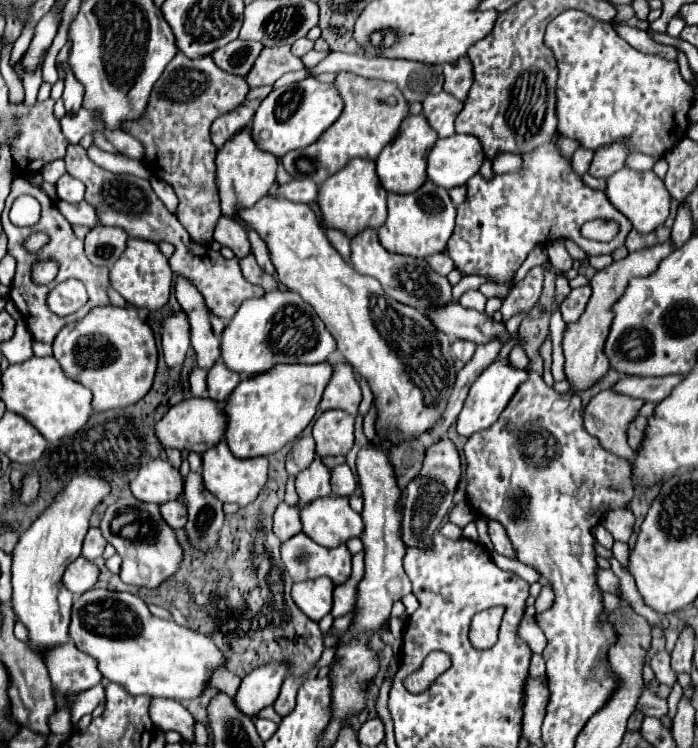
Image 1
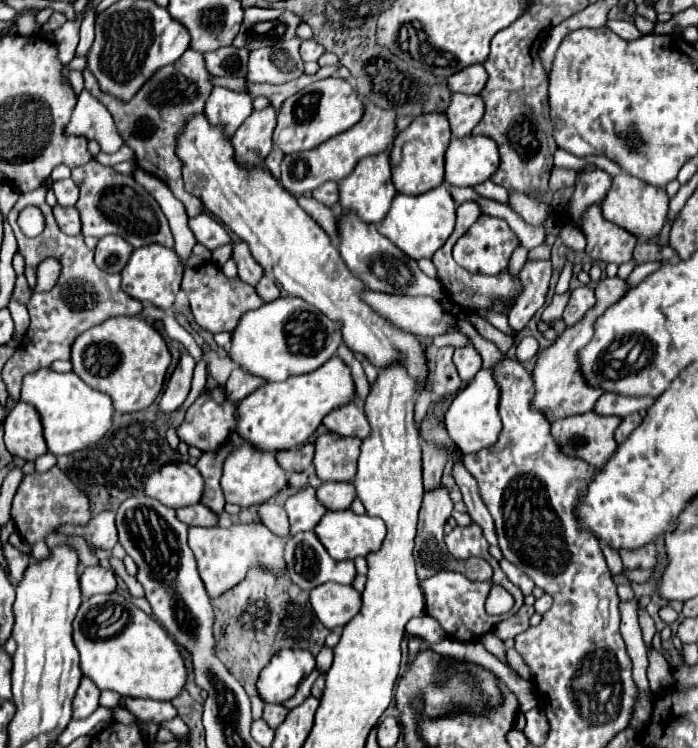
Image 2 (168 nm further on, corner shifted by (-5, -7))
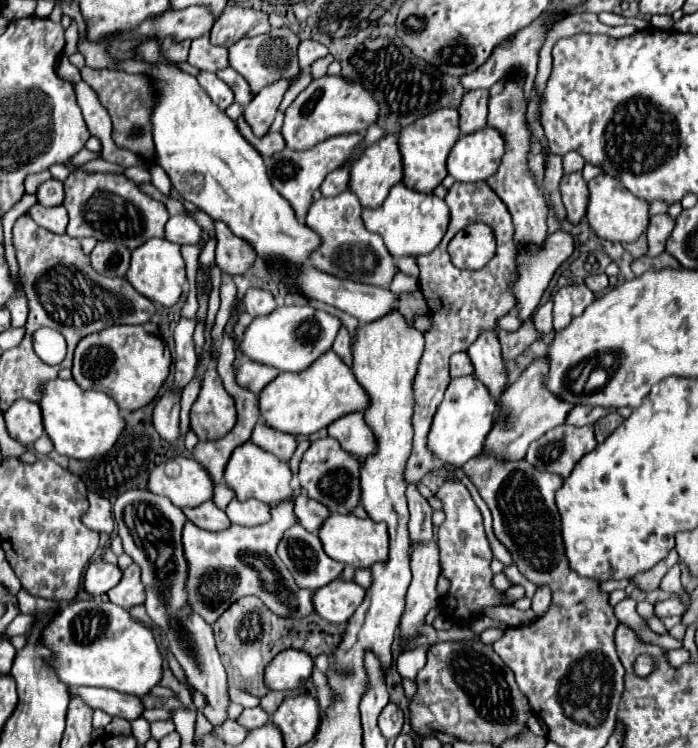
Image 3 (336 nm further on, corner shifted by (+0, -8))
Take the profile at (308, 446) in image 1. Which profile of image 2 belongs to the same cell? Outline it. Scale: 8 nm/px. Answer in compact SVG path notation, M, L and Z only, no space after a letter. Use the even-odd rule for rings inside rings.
M304 443L296 449L290 451L280 451L276 455L278 465L286 471L286 473L302 473L312 465L314 459L314 445L312 443Z

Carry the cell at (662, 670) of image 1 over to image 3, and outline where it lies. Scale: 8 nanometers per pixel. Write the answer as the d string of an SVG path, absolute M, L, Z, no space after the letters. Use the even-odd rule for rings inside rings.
M671 550L671 552L669 552L669 556L667 556L665 560L661 560L661 562L659 562L655 568L651 568L649 572L637 574L637 576L633 578L633 582L635 582L635 584L639 584L639 588L641 588L643 592L651 592L651 590L659 588L661 578L667 574L667 570L669 570L677 560L679 560L677 552L675 552L675 550Z

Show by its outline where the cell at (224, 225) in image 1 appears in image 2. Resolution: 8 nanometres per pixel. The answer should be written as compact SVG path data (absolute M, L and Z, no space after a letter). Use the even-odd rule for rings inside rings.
M202 213L196 219L190 219L190 229L198 243L208 247L210 251L222 245L234 245L234 239L228 235L222 223L218 223L212 215Z

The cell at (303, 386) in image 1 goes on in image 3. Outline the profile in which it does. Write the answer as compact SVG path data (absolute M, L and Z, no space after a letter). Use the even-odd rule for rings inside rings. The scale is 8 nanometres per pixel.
M325 352L307 368L307 372L281 372L263 392L259 394L259 412L261 420L281 432L293 436L309 436L321 428L327 428L331 422L343 414L363 412L369 406L369 396L355 380L351 368L335 356L335 352Z

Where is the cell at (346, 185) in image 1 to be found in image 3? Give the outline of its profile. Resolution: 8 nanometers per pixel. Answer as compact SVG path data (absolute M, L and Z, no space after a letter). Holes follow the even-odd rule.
M385 134L379 142L367 146L363 150L363 154L355 160L355 164L351 166L349 188L351 188L351 192L357 194L361 206L365 206L365 208L379 208L379 204L383 204L383 200L387 198L389 190L401 178L403 178L403 162L401 162L401 152L399 152L399 144L397 144L397 136Z

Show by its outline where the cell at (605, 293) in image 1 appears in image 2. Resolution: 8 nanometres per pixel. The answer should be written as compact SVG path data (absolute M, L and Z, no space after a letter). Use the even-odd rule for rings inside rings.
M604 277L600 279L600 283L596 285L596 305L586 311L586 315L572 327L568 327L546 351L538 353L536 359L536 369L534 369L534 383L536 383L536 395L532 399L532 407L534 409L542 409L546 411L546 415L556 421L568 415L578 415L584 411L592 411L594 403L598 401L598 397L604 391L596 391L594 387L588 387L588 383L584 383L584 377L580 377L580 361L578 361L578 351L590 343L592 335L594 335L594 323L596 319L612 305L616 303L622 295L626 295L628 291L628 281L620 279L620 277Z

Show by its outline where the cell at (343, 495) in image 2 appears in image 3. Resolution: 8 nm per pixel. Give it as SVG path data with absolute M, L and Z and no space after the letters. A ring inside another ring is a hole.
M301 492L293 500L293 508L295 508L297 522L309 532L317 532L325 522L325 518L329 516L329 510L321 502L315 502L309 496L305 496L305 492Z

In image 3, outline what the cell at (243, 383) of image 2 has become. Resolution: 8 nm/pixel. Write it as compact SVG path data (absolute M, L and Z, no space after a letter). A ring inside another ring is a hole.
M243 362L237 370L237 382L239 386L259 394L273 378L277 378L277 374L279 374L277 368L255 364L255 362Z

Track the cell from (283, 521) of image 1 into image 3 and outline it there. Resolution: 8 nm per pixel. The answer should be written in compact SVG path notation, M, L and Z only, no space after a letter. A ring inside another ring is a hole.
M253 498L245 502L231 500L225 512L233 524L241 524L241 526L257 526L271 520L271 508Z

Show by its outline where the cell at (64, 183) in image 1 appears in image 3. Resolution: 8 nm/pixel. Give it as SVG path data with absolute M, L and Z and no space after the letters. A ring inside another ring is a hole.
M51 178L51 180L43 182L43 184L37 188L37 194L35 194L35 196L37 196L37 202L39 202L41 206L59 206L59 204L63 202L63 196L65 196L65 192L63 192L63 182Z

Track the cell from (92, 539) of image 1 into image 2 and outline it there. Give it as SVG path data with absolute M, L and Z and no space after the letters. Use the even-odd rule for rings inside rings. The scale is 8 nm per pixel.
M104 511L96 517L92 517L90 523L84 527L71 524L61 525L56 533L80 535L88 543L88 547L94 551L110 551L118 541L112 511Z

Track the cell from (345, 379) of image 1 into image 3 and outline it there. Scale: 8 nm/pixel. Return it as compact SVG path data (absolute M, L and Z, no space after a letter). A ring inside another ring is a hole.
M363 412L345 414L339 420L335 420L327 430L329 430L329 436L335 438L343 450L347 450L355 456L367 458L377 448L375 434L363 420Z

